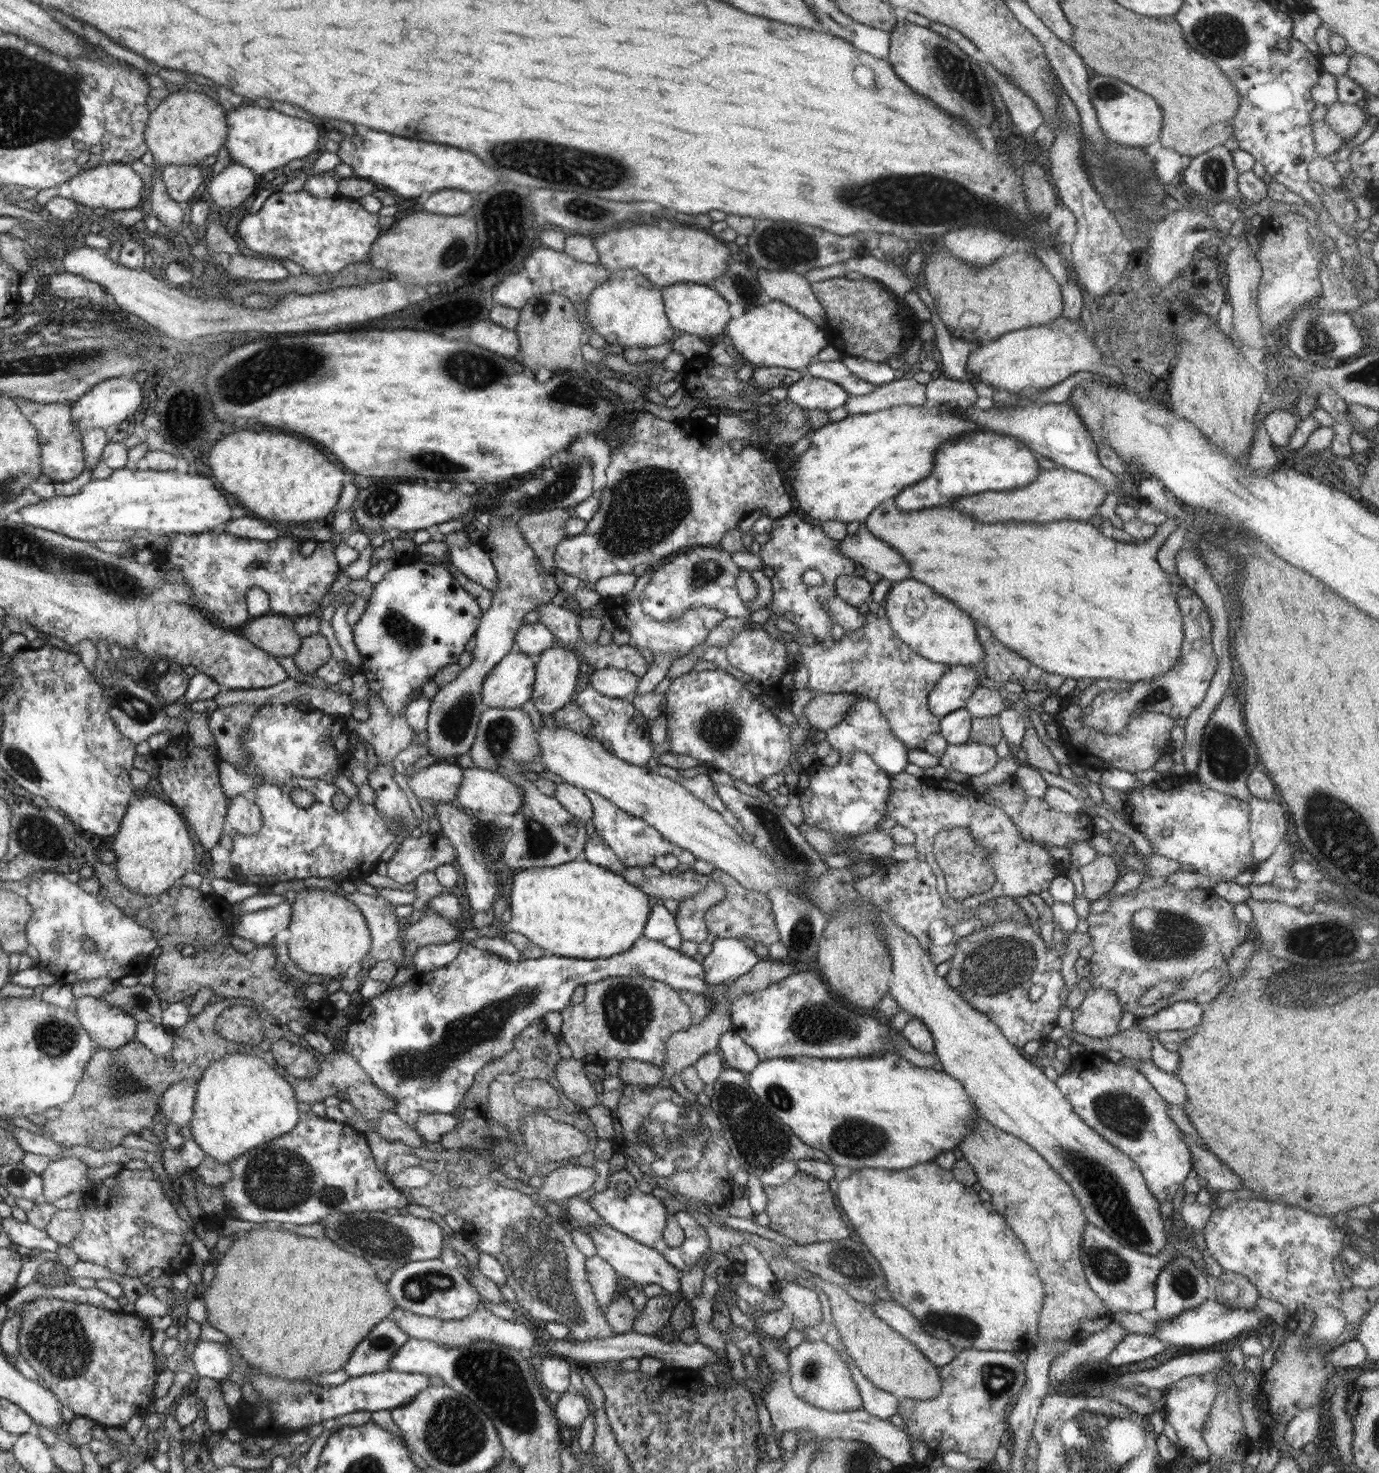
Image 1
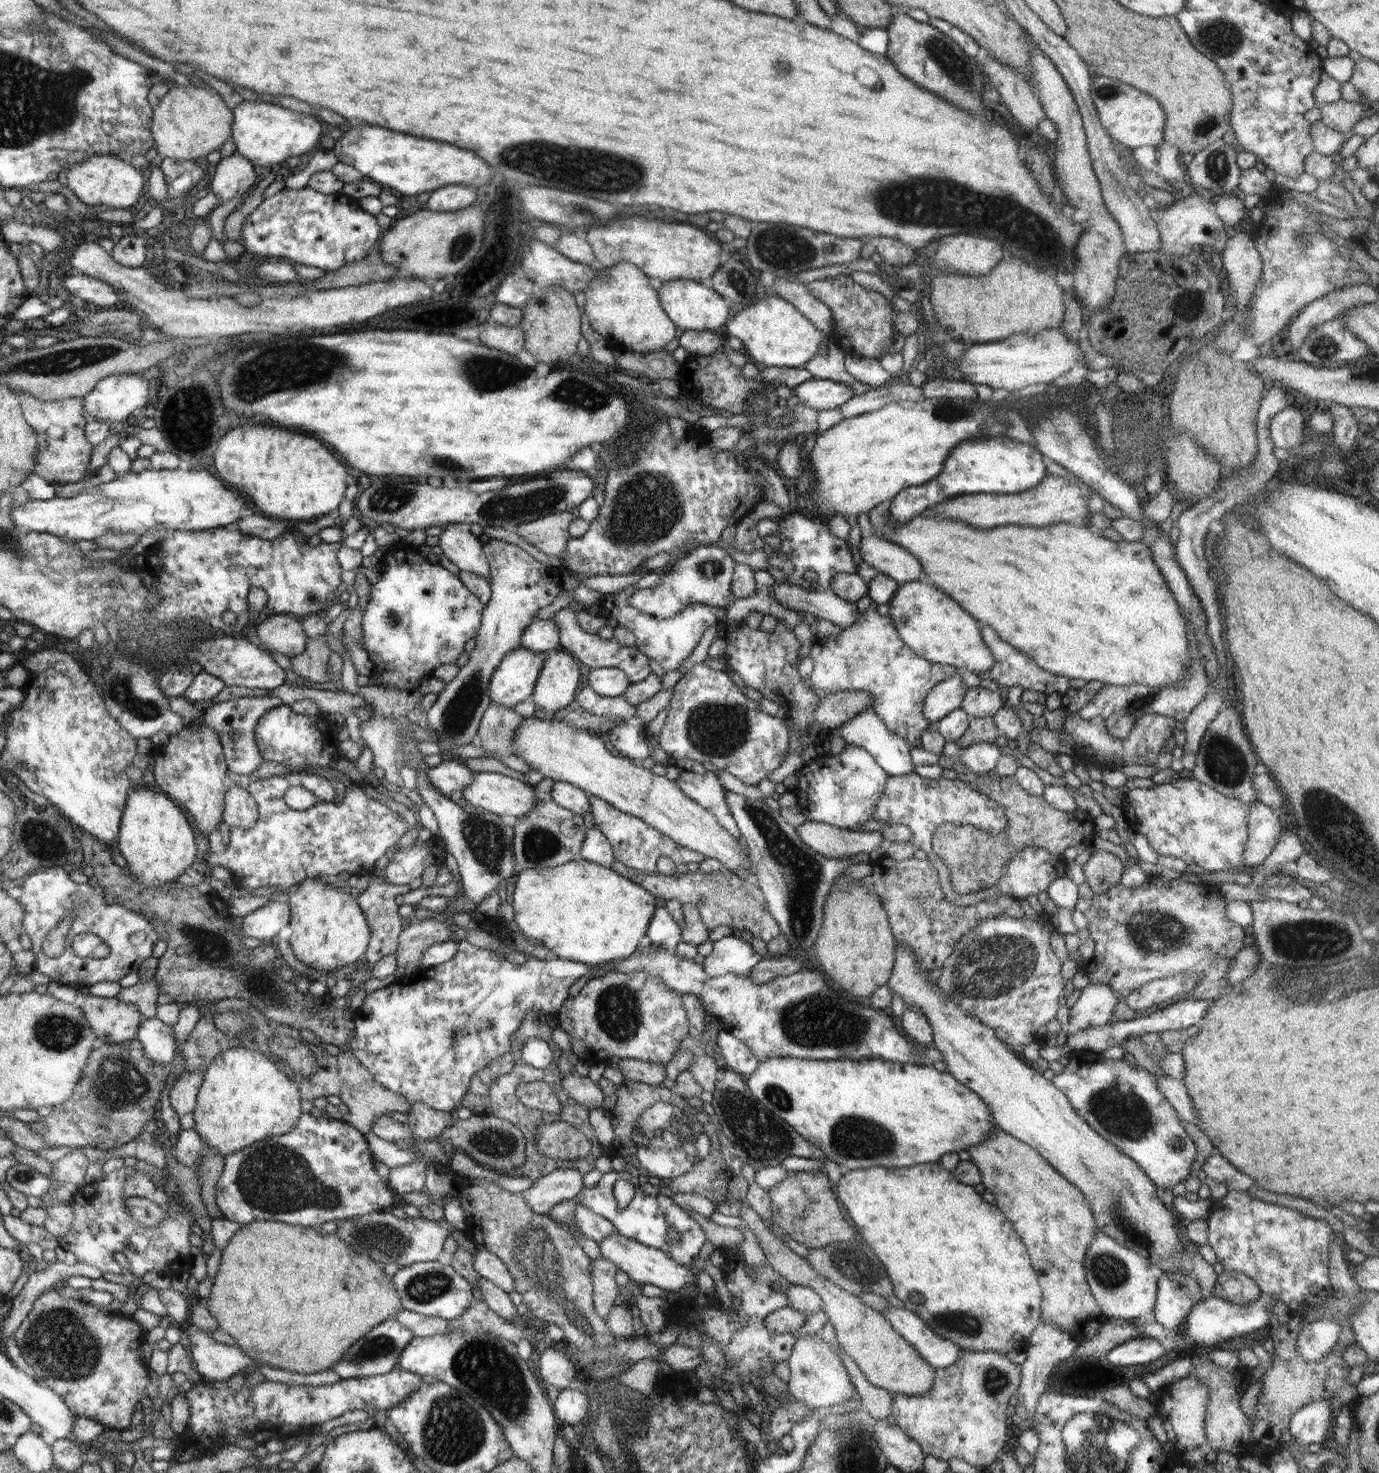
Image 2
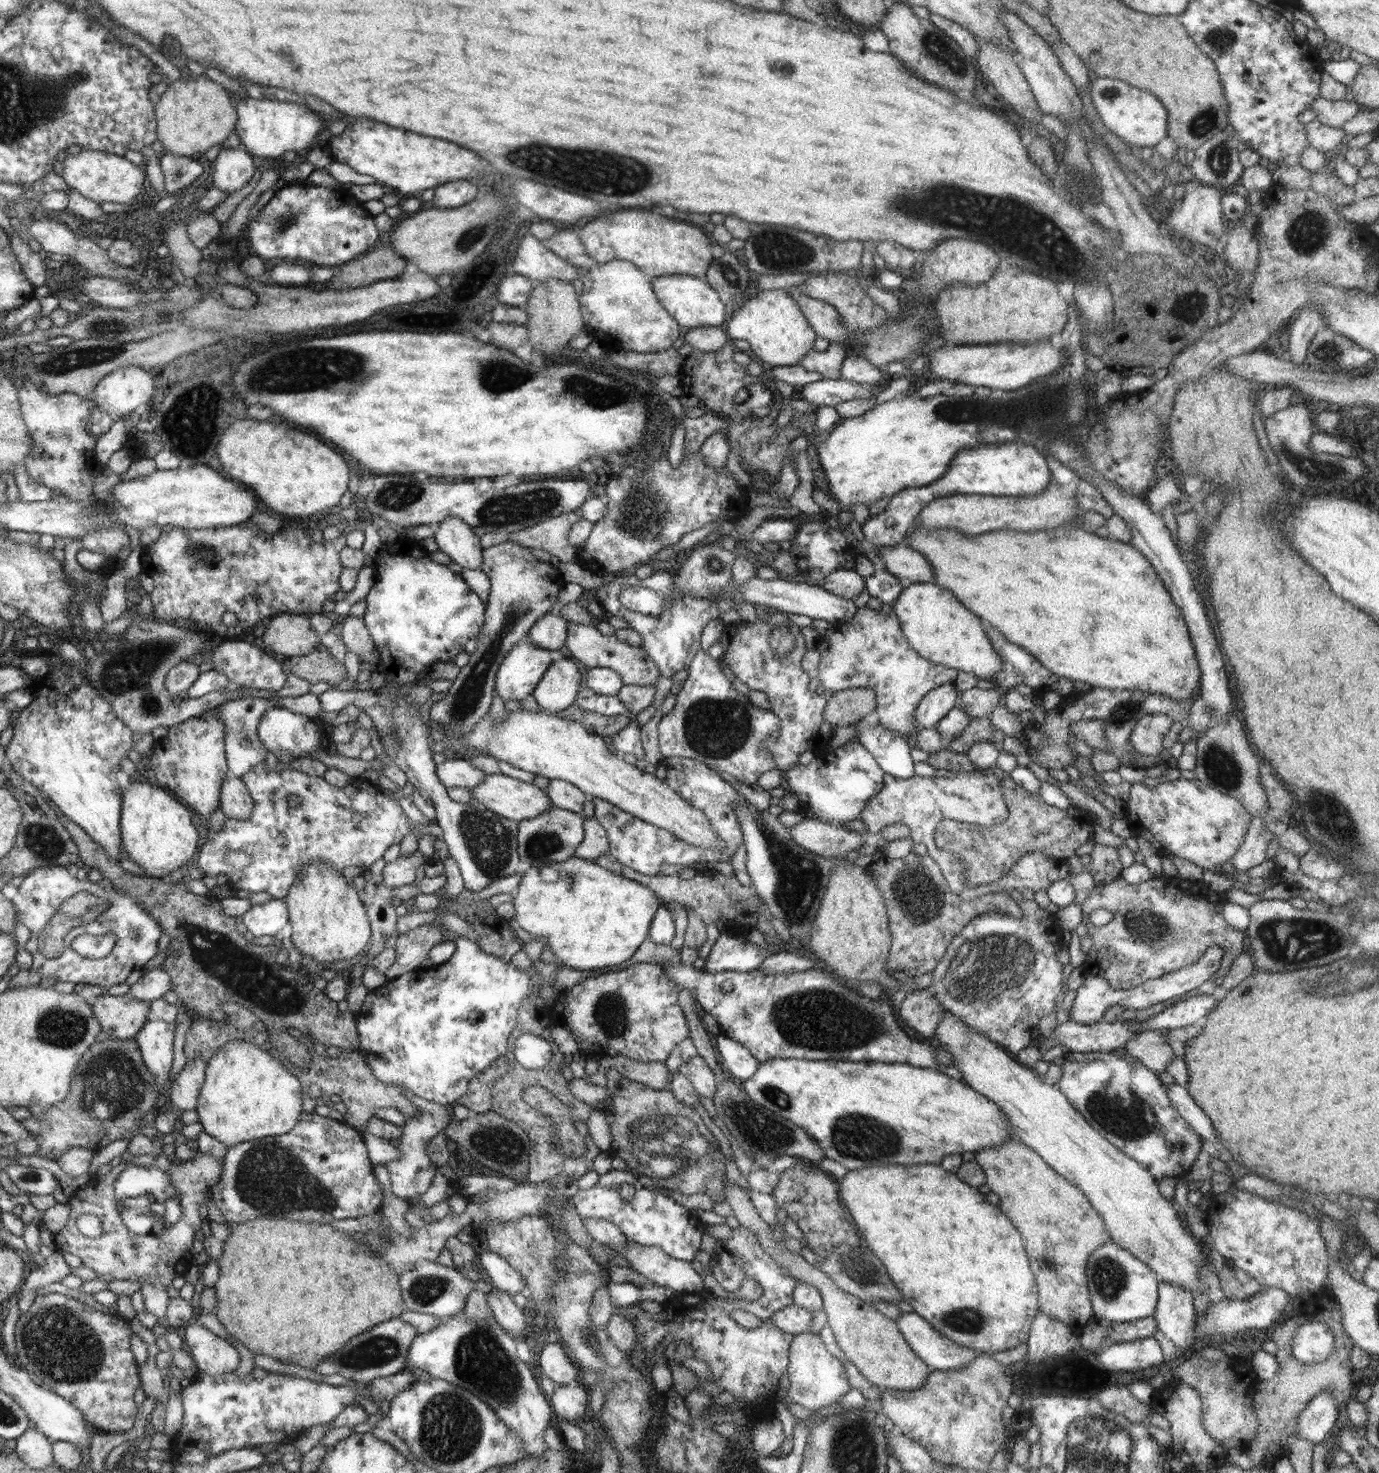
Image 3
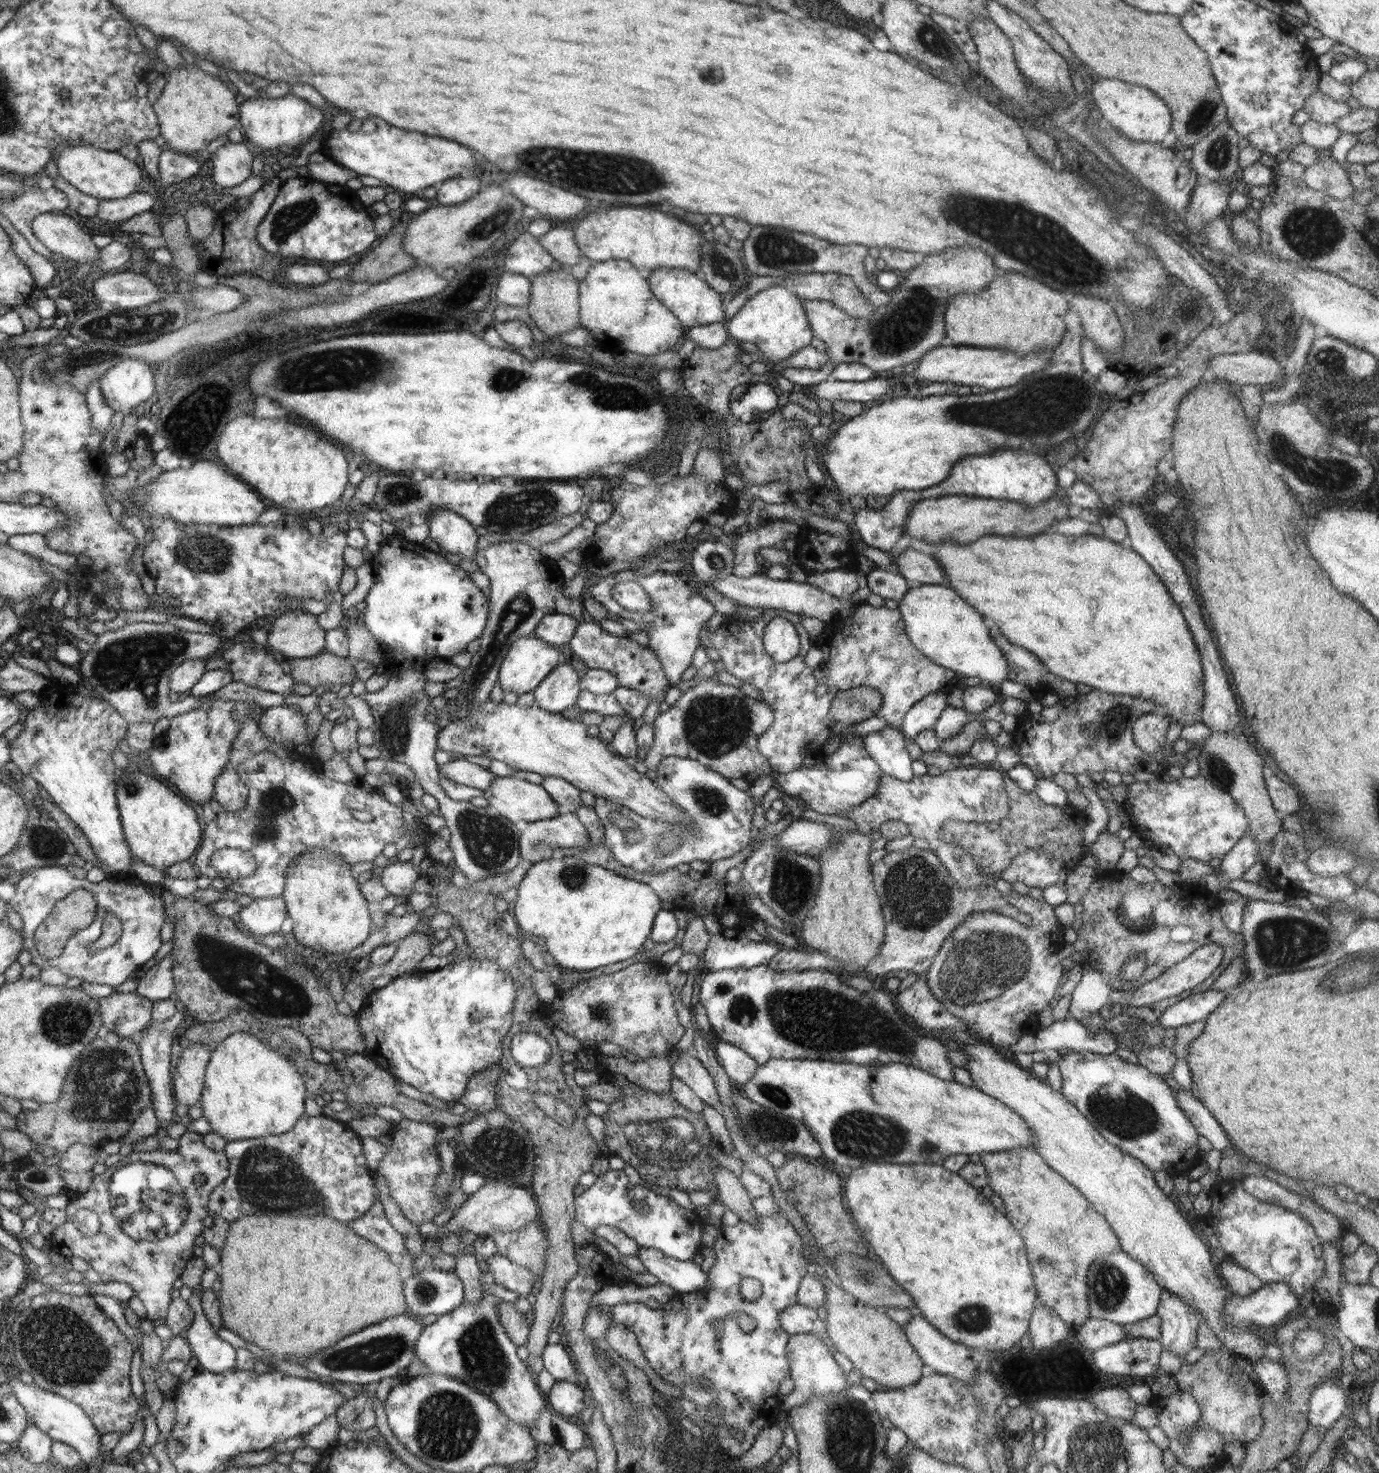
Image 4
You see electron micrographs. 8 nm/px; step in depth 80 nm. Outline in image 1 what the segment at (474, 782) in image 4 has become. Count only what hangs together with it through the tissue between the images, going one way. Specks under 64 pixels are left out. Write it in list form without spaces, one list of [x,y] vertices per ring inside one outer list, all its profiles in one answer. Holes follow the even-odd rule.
[[[452,760],[436,762],[407,778],[410,790],[420,800],[452,802],[462,784],[463,768]]]

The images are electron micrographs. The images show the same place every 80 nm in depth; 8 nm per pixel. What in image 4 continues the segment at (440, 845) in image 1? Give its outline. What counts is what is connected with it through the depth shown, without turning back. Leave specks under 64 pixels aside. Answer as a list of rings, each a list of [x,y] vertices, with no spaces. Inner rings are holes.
[[[397,861],[384,868],[380,880],[389,894],[393,894],[401,900],[402,897],[410,894],[411,888],[419,876],[410,861]]]

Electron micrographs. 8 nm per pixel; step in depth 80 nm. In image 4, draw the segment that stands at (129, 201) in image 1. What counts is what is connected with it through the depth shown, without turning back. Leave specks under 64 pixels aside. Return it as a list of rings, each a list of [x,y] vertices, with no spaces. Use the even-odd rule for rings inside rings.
[[[92,145],[64,148],[57,161],[59,176],[74,188],[98,198],[98,200],[118,200],[135,192],[140,192],[140,182],[144,180],[138,164],[128,160],[119,152],[108,152]]]

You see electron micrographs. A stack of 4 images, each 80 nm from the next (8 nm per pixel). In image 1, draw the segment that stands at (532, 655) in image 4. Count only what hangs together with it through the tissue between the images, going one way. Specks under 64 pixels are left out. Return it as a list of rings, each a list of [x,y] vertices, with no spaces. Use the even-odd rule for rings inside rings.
[[[514,648],[487,676],[483,684],[483,703],[487,708],[521,708],[532,698],[539,656]]]

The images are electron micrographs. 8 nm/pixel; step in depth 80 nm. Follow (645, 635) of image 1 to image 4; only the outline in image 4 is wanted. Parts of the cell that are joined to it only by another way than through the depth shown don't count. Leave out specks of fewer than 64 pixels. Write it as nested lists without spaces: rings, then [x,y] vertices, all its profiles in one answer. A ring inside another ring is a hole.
[[[630,568],[624,571],[618,571],[608,575],[606,578],[600,578],[596,584],[588,586],[590,596],[597,600],[608,613],[616,614],[623,619],[632,620],[644,627],[644,632],[648,635],[648,648],[656,654],[660,663],[666,672],[667,679],[675,686],[681,680],[683,672],[688,671],[694,653],[700,648],[700,629],[712,615],[715,614],[715,607],[707,600],[702,598],[694,590],[694,583],[680,579],[677,573],[669,573],[658,569],[650,576],[640,577],[636,570]],[[621,581],[634,581],[644,590],[650,598],[650,608],[652,611],[648,613],[638,613],[626,610],[626,608],[614,608],[616,602],[610,602],[611,590],[614,585],[618,585]]]

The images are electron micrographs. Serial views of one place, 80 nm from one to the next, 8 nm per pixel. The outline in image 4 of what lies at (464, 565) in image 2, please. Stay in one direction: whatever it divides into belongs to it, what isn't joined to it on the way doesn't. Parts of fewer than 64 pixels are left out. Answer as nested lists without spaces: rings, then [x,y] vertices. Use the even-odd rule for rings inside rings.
[[[437,510],[433,514],[429,514],[427,524],[430,528],[429,536],[439,544],[442,551],[452,552],[452,554],[459,554],[464,560],[474,560],[477,550],[479,535],[476,533],[475,526],[468,522],[462,515],[456,514],[451,510]]]

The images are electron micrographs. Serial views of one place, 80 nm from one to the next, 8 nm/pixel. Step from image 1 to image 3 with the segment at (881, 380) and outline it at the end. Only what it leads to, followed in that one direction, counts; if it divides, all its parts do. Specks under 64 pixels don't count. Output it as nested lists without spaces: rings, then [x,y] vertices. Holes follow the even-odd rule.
[[[847,356],[843,360],[840,377],[866,386],[881,384],[889,380],[889,375],[863,356]]]

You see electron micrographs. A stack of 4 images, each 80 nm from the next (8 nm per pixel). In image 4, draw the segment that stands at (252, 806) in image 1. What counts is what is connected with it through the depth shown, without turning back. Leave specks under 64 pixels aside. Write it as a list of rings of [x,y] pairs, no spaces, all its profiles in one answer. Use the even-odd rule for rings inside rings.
[[[225,768],[225,771],[215,780],[214,800],[220,803],[221,808],[236,812],[247,806],[249,788],[234,768]]]

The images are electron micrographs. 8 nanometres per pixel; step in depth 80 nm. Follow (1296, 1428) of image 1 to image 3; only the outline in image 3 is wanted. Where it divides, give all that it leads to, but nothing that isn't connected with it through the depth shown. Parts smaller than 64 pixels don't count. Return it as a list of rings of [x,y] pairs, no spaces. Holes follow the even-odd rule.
[[[1331,1390],[1319,1392],[1297,1418],[1297,1436],[1309,1440],[1312,1444],[1322,1443],[1333,1432],[1338,1420],[1340,1402],[1335,1399]]]

